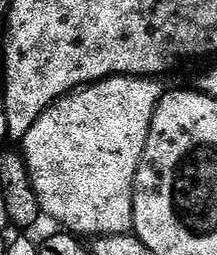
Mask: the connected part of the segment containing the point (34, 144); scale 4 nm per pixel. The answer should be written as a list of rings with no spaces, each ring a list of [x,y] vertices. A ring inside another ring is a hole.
[[[115,75],[112,79],[104,79],[100,83],[91,83],[89,87],[82,87],[79,91],[72,92],[59,99],[38,121],[34,121],[34,129],[26,133],[22,141],[22,154],[26,165],[30,169],[30,177],[34,185],[34,193],[38,193],[38,205],[45,216],[48,215],[56,223],[61,223],[65,232],[77,237],[95,237],[97,235],[127,235],[133,230],[132,218],[134,217],[134,189],[136,188],[136,174],[142,161],[142,153],[146,149],[146,141],[150,137],[150,125],[156,112],[156,106],[162,94],[157,80],[143,75]]]

